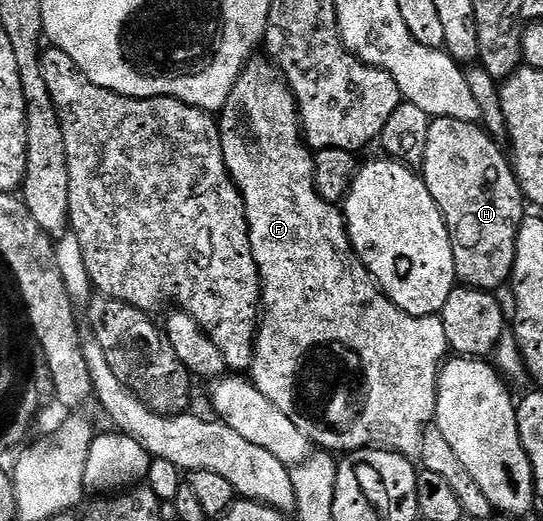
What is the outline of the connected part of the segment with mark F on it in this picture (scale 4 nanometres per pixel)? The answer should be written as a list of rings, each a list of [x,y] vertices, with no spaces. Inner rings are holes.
[[[258,57],[248,59],[222,111],[217,115],[225,165],[227,172],[231,174],[231,180],[235,182],[235,188],[239,190],[239,196],[243,199],[253,261],[259,267],[261,322],[257,327],[255,351],[251,356],[250,382],[254,383],[258,391],[269,401],[273,401],[273,405],[277,405],[277,409],[281,409],[281,413],[285,413],[285,417],[289,417],[289,421],[293,421],[293,425],[297,425],[297,429],[301,429],[301,433],[305,433],[305,437],[310,439],[316,448],[326,449],[331,453],[346,453],[357,451],[361,447],[382,447],[395,451],[398,455],[415,457],[423,443],[423,426],[426,423],[428,426],[435,418],[439,368],[449,355],[445,325],[439,315],[413,317],[397,305],[393,305],[379,290],[362,261],[357,258],[351,247],[351,238],[347,236],[347,224],[342,210],[336,204],[326,203],[315,188],[315,160],[306,142],[301,138],[301,120],[299,107],[295,104],[295,95],[291,92],[286,78],[277,70],[276,64],[266,58],[263,59]]]

